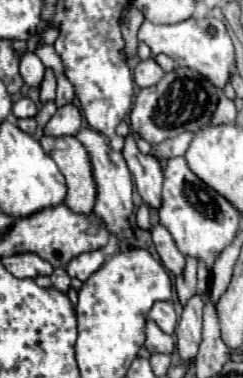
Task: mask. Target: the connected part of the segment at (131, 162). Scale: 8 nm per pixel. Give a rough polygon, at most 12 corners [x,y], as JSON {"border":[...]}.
{"border":[[132,134],[122,156],[144,202],[160,206],[162,166]]}

